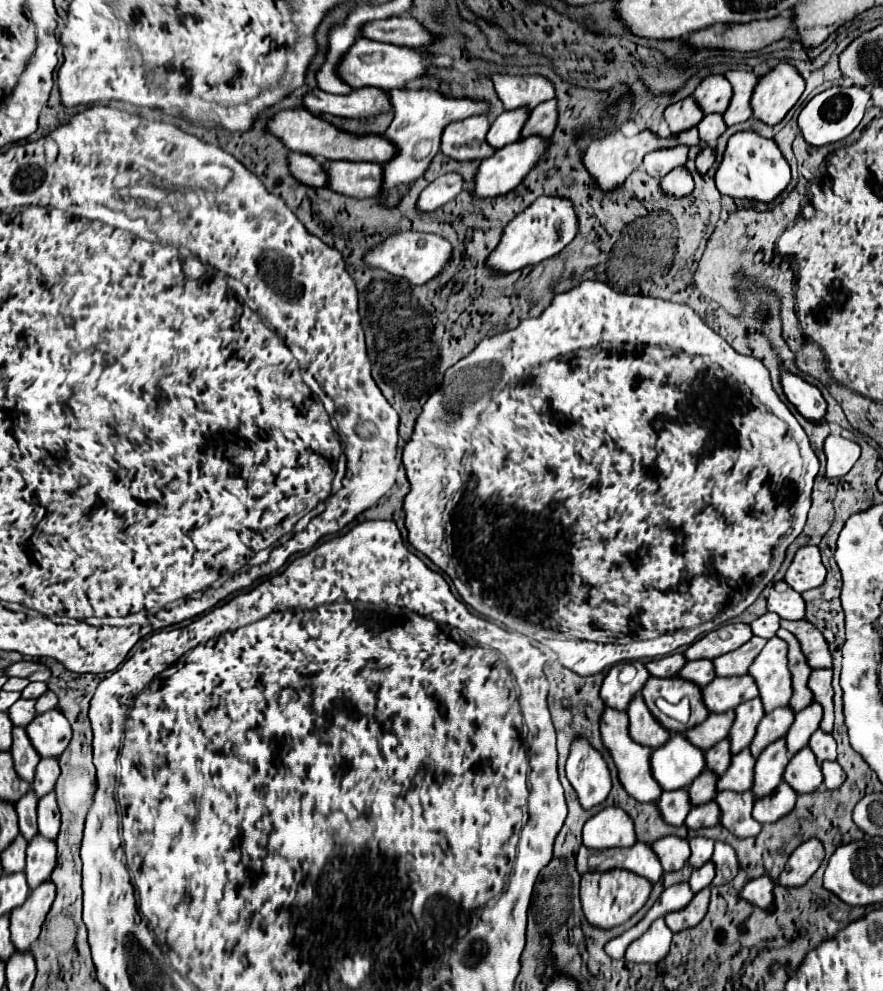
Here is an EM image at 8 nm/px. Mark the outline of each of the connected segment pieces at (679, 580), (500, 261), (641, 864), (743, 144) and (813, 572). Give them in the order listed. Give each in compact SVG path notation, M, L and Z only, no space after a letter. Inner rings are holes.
M581 281L567 293L557 293L539 317L525 319L517 329L483 339L467 357L447 369L441 387L423 405L413 437L403 449L403 465L411 483L411 495L405 497L405 527L409 531L409 543L455 579L459 595L477 613L547 645L559 659L577 659L579 663L561 661L561 665L573 673L597 675L603 669L629 659L669 655L741 615L779 571L785 549L803 531L811 507L811 489L819 471L819 459L799 421L773 391L765 365L753 357L739 355L691 307L645 295L615 293L601 281ZM467 451L469 461L463 467L463 485L461 461ZM457 491L461 491L461 497L451 509L451 519L447 521L451 523L451 569L447 565L447 555L441 549L441 513L449 503L449 497ZM531 497L535 497L535 525L523 525L523 513L531 513L531 509L519 509L519 501L531 505Z
M539 197L531 207L527 207L523 213L519 213L507 227L505 233L491 251L491 255L485 261L485 267L493 271L495 275L507 275L513 271L519 271L523 267L537 265L553 255L557 255L567 243L573 241L577 235L577 217L573 213L573 205L569 199L561 197Z
M635 843L631 849L613 849L605 853L603 871L611 869L627 869L639 877L647 877L651 885L655 885L663 873L657 855L645 843Z
M741 131L729 137L727 147L723 151L723 159L715 173L715 185L721 195L747 197L755 201L775 199L789 185L789 181L791 181L789 165L783 159L775 141L765 139L753 131Z
M801 547L795 553L793 563L785 573L785 583L789 583L797 593L821 587L825 581L825 567L821 563L821 553L817 547Z

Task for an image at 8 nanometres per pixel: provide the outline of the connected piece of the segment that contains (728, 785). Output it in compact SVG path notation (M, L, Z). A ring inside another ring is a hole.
M743 749L737 755L733 755L727 773L723 773L715 785L717 791L735 791L735 793L749 791L753 779L753 765L755 759L749 753L749 749Z

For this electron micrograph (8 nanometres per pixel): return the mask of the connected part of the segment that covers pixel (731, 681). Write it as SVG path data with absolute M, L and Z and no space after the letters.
M741 675L741 677L717 677L701 693L709 713L725 713L735 709L743 701L755 699L759 691L749 675Z

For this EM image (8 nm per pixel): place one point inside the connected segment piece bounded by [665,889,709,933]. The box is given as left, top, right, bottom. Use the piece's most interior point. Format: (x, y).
(694, 912)

